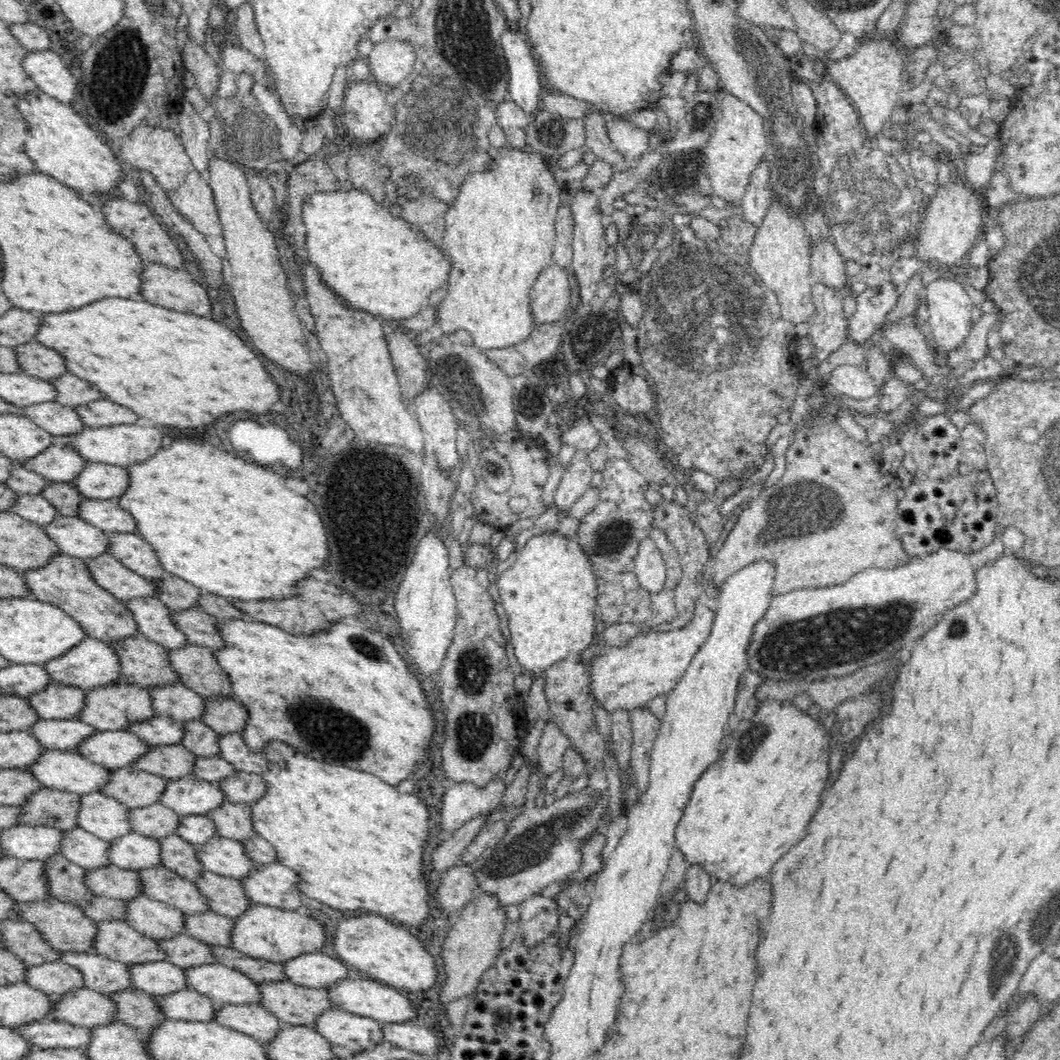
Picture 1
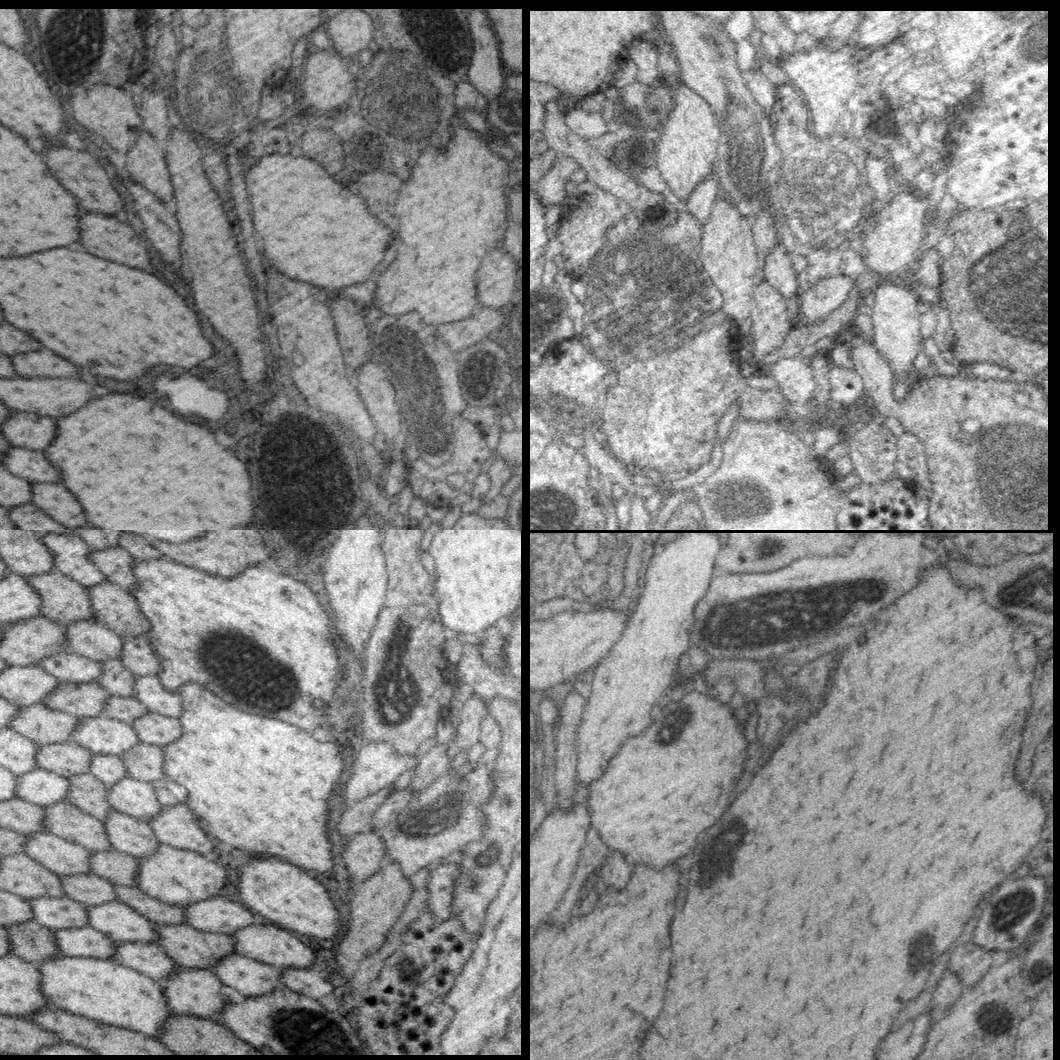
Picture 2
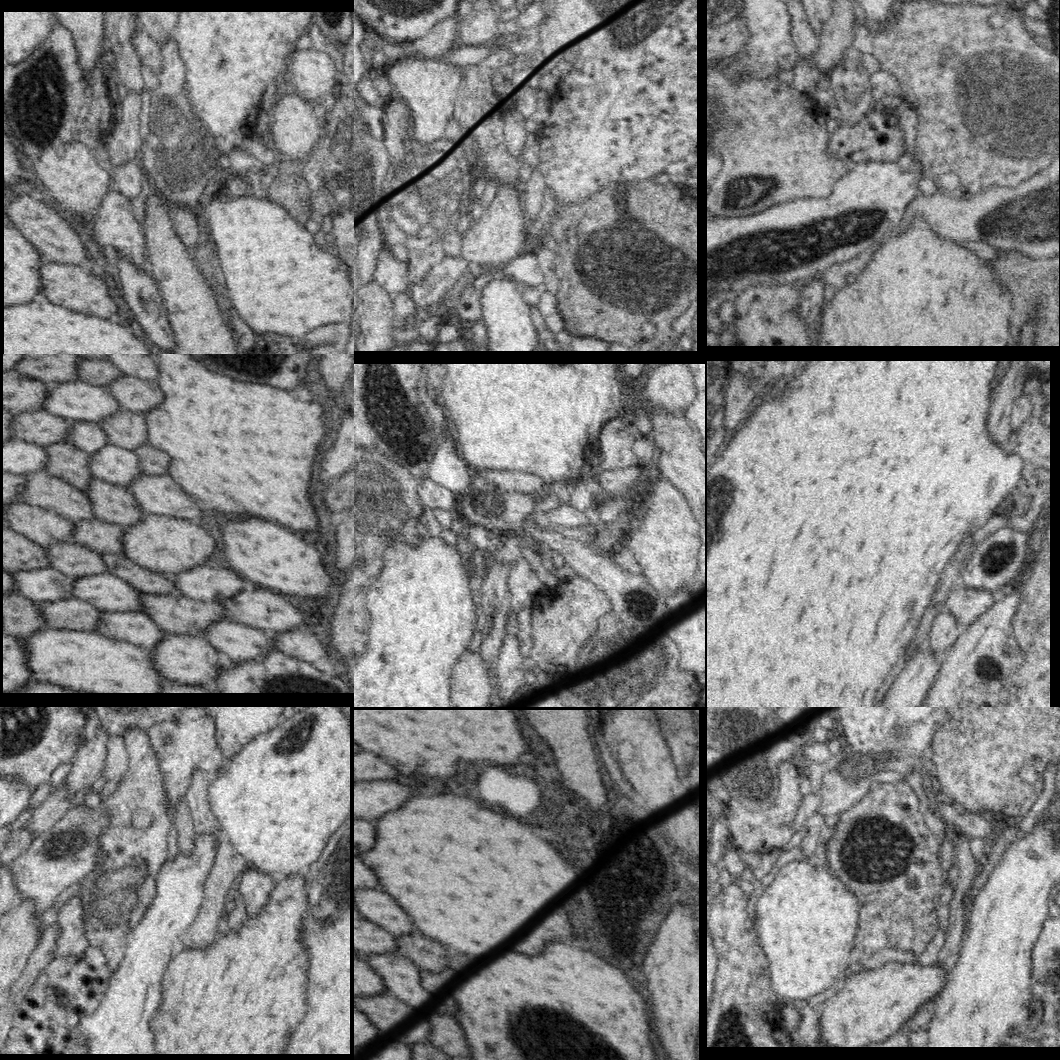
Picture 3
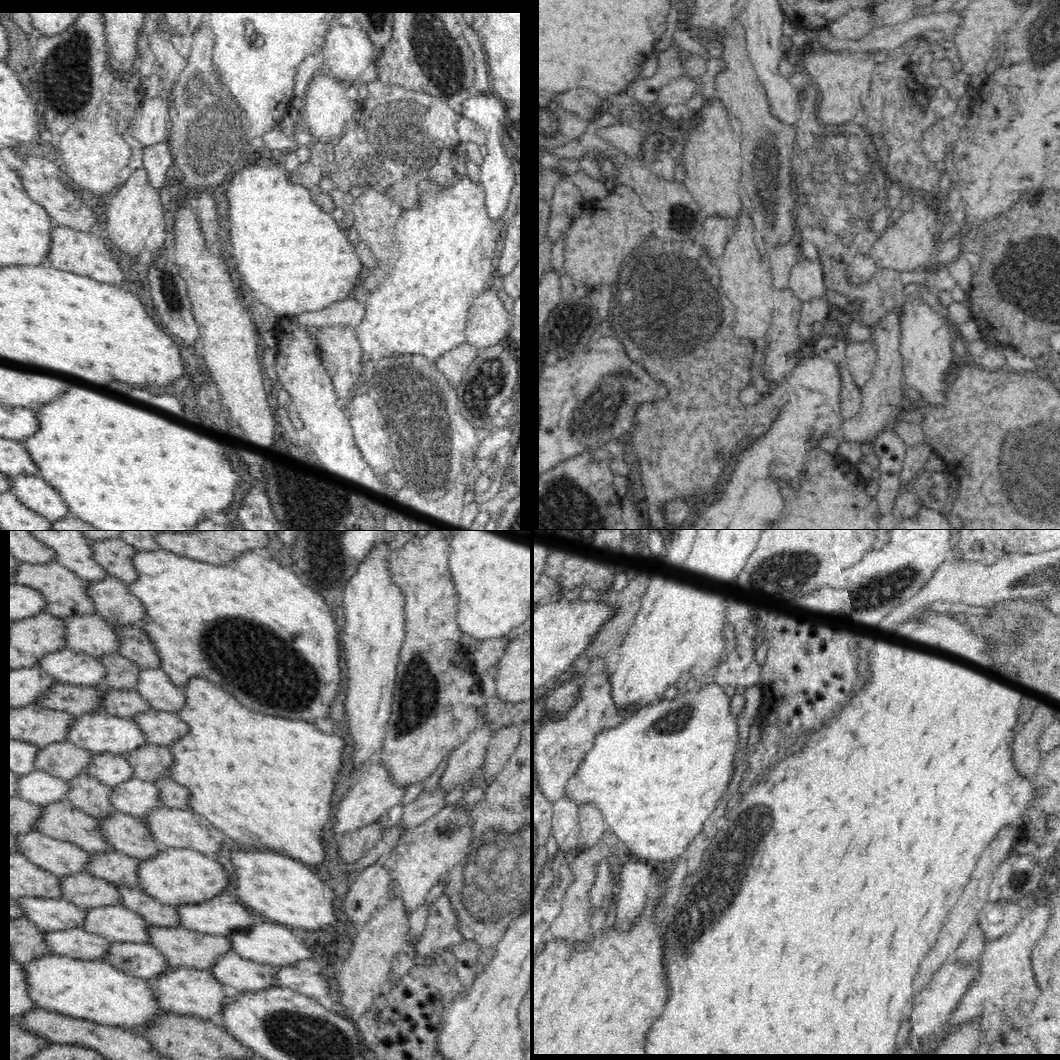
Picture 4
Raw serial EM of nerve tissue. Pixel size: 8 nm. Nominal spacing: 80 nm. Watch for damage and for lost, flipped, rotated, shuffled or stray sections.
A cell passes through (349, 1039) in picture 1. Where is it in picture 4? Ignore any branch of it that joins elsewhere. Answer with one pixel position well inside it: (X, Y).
(232, 969)

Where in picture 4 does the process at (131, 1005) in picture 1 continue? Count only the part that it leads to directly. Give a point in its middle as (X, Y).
(25, 940)

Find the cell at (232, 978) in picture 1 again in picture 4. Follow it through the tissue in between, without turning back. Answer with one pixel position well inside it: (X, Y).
(118, 924)

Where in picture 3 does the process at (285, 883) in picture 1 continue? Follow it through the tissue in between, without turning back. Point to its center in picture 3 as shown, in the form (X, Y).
(155, 493)

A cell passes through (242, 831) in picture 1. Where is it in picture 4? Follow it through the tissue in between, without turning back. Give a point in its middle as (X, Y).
(149, 762)

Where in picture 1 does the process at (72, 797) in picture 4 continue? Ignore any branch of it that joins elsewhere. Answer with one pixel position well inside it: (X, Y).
(181, 857)

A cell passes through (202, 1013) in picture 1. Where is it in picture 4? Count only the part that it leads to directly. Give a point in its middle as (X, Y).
(76, 943)

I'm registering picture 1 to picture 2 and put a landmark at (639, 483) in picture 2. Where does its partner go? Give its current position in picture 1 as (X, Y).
(705, 498)

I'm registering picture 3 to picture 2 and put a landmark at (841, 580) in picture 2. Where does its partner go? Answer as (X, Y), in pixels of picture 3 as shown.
(819, 220)

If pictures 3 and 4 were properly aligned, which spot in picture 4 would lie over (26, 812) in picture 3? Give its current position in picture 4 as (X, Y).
(414, 795)

